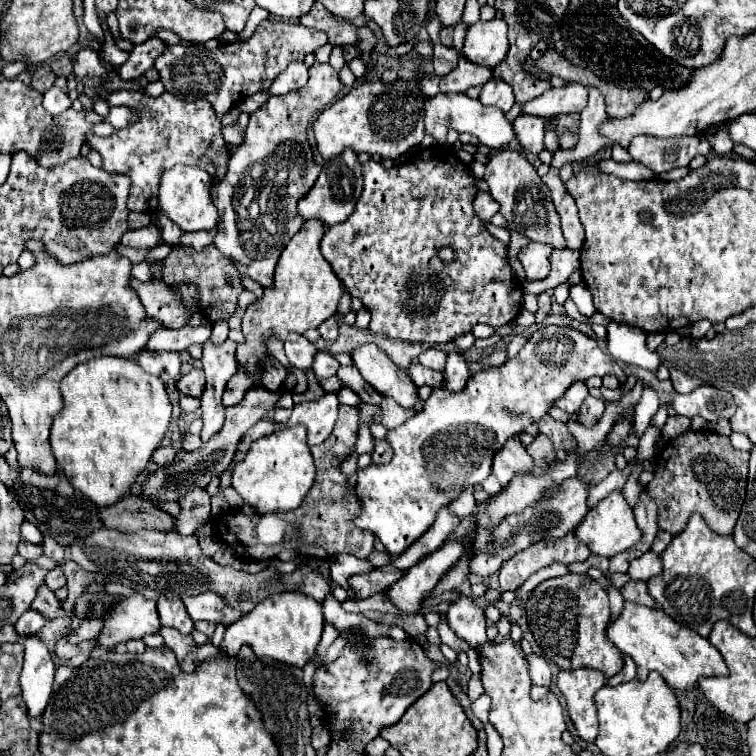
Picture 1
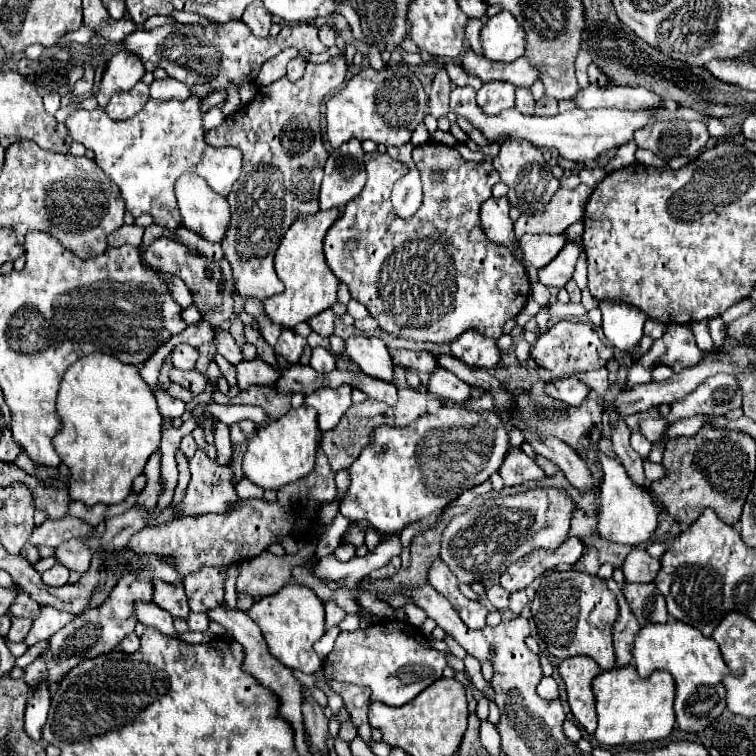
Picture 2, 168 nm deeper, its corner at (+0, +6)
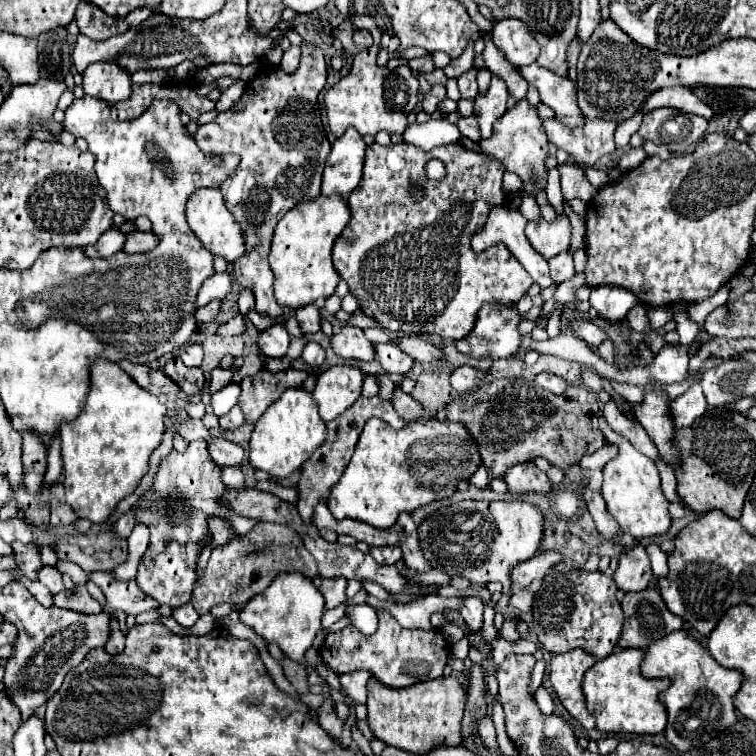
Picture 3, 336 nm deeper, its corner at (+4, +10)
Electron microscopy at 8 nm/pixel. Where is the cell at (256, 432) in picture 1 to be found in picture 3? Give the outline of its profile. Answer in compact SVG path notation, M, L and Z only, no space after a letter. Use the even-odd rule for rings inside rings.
M233 406L225 416L219 418L219 426L225 428L225 430L233 430L233 428L239 428L243 424L243 412L239 406Z

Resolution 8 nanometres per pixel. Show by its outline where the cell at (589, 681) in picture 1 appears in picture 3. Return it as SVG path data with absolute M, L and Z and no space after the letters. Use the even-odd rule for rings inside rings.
M571 650L565 654L555 654L551 658L549 682L559 696L567 712L583 724L585 730L595 728L595 718L585 708L585 696L581 692L581 680L585 672L595 664L595 658L583 650Z

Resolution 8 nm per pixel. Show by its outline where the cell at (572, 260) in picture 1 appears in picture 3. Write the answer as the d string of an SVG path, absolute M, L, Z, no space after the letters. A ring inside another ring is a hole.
M561 252L557 256L553 256L549 260L549 268L551 268L551 278L559 284L565 280L571 280L575 276L573 270L573 256L569 252Z

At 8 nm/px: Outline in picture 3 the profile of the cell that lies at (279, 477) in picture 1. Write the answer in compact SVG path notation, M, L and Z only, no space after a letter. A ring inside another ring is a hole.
M289 388L257 420L249 442L249 462L253 468L263 470L275 478L285 478L291 472L299 470L303 462L319 448L319 444L325 442L325 438L327 426L317 414L311 392L303 388Z

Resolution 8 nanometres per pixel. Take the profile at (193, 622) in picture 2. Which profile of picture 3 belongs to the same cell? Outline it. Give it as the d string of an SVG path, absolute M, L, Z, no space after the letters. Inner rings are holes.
M183 604L183 606L179 606L179 608L173 610L173 618L175 618L181 626L191 628L191 626L199 620L199 614L195 612L195 608L193 608L191 604Z

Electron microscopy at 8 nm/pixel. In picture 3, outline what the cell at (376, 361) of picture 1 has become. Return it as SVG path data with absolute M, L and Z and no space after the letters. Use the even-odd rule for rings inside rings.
M343 326L339 332L335 332L331 336L331 348L341 358L353 358L365 362L371 362L375 358L373 344L365 338L363 330L355 326Z

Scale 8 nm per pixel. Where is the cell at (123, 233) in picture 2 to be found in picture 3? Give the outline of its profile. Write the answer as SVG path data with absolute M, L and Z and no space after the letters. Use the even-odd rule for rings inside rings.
M111 228L111 230L107 230L107 234L103 234L99 238L99 242L95 242L95 246L87 246L87 248L83 248L83 252L89 258L107 258L107 256L119 252L123 248L123 242L125 242L125 234Z

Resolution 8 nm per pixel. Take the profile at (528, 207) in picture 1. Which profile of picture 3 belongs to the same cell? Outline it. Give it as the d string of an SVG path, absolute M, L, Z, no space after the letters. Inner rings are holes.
M527 98L515 102L493 126L493 136L489 140L481 140L479 146L493 158L497 158L509 172L515 172L525 188L527 194L537 194L547 184L547 168L545 168L545 156L549 152L549 140L543 130L543 122L539 118L537 106L529 104Z

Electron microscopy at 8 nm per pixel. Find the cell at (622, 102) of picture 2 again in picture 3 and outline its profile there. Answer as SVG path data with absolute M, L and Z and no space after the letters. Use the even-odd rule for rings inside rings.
M681 86L663 88L663 90L653 92L647 98L647 102L643 104L643 112L649 112L649 110L661 108L661 106L671 106L671 108L677 108L683 112L699 114L699 116L705 116L707 120L713 118L713 110L705 102L701 102L689 88L681 88Z

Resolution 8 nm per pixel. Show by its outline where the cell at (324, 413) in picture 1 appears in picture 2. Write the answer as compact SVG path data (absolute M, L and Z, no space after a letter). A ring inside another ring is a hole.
M351 386L339 388L319 388L311 396L305 396L305 406L313 406L317 410L317 424L321 432L335 428L341 416L351 406Z

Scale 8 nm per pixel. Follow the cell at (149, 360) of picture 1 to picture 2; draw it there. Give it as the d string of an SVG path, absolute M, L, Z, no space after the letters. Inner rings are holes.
M179 344L171 352L171 362L179 370L193 370L195 362L197 362L197 350L193 346L189 346L189 344Z

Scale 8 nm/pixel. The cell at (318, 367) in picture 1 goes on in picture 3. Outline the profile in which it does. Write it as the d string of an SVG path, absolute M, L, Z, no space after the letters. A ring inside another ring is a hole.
M307 342L301 358L303 358L311 368L317 368L317 366L321 366L323 360L325 360L325 350L323 350L317 342Z

